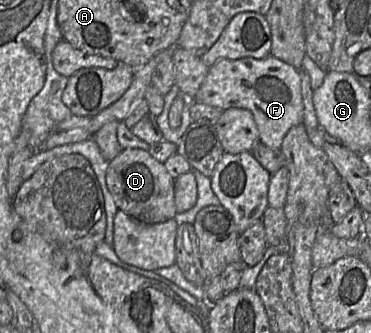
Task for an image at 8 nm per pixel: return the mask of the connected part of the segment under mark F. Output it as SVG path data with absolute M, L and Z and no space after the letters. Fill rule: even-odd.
M250 57L236 60L220 59L208 69L195 102L217 107L248 109L253 113L259 130L259 142L280 150L288 131L304 123L304 107L301 89L301 71L273 57Z

